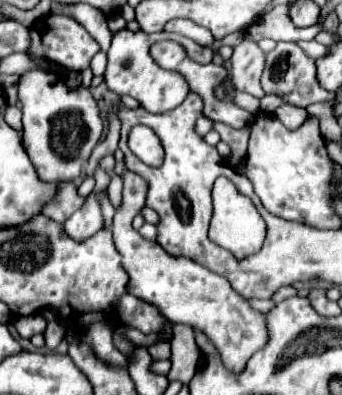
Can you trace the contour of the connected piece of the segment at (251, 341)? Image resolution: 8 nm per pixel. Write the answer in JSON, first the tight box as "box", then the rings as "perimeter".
{"box":[111,171,267,373],"perimeter":[[[123,171],[121,179],[123,179],[123,197],[121,205],[115,211],[111,229],[113,229],[115,247],[123,257],[123,267],[131,279],[129,293],[159,307],[159,311],[167,319],[203,331],[219,349],[223,365],[231,373],[241,373],[249,357],[257,349],[261,349],[267,341],[263,315],[253,311],[249,303],[233,291],[233,287],[223,275],[217,275],[197,263],[191,263],[191,259],[173,257],[163,247],[159,247],[159,243],[143,239],[131,227],[131,223],[133,217],[139,215],[145,205],[145,195],[149,191],[149,185],[145,183],[145,179],[141,179],[141,175],[133,171]]]}

